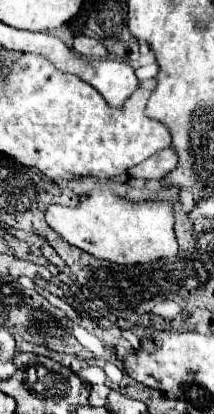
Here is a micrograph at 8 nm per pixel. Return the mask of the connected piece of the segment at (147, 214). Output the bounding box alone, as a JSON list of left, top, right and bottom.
[46,183,178,263]

